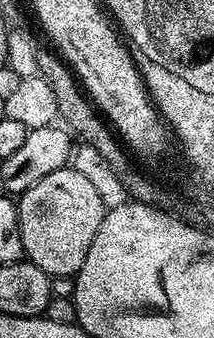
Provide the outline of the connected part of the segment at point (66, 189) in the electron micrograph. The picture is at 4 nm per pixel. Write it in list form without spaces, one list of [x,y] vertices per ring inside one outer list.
[[[66,165],[55,169],[55,173],[47,173],[47,177],[39,177],[35,185],[20,192],[16,204],[24,258],[39,265],[39,269],[51,277],[76,276],[87,257],[87,249],[91,249],[91,241],[95,241],[95,233],[99,233],[99,225],[103,225],[107,210],[91,181],[72,165]]]

